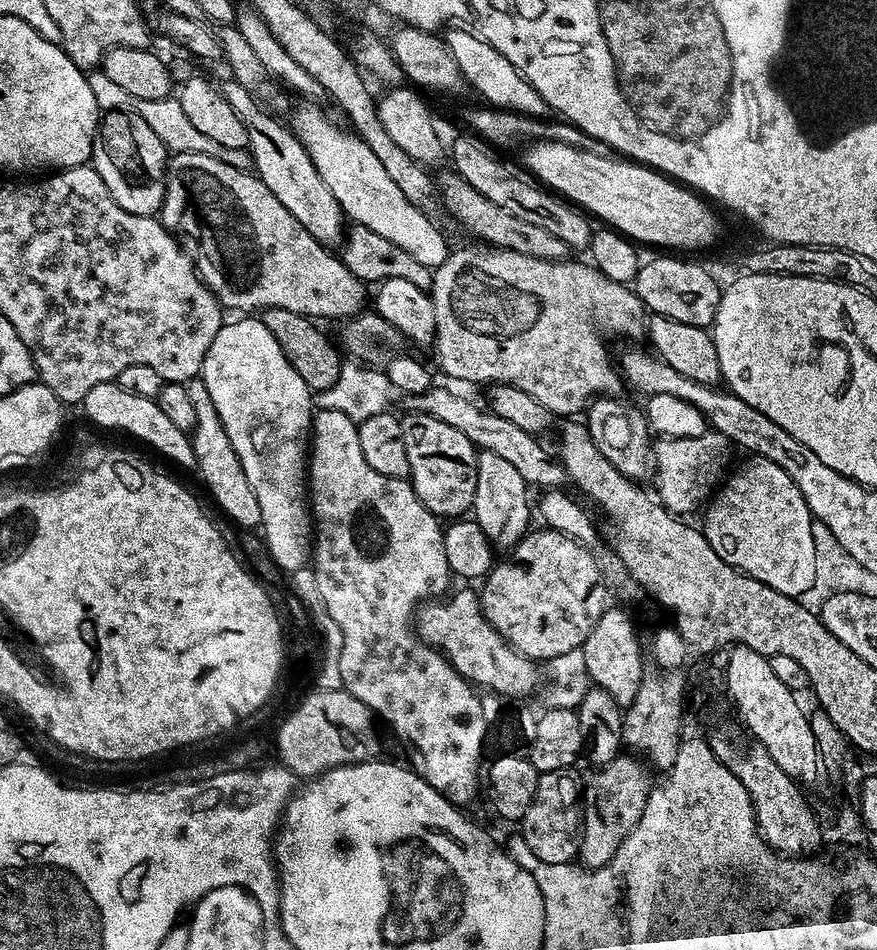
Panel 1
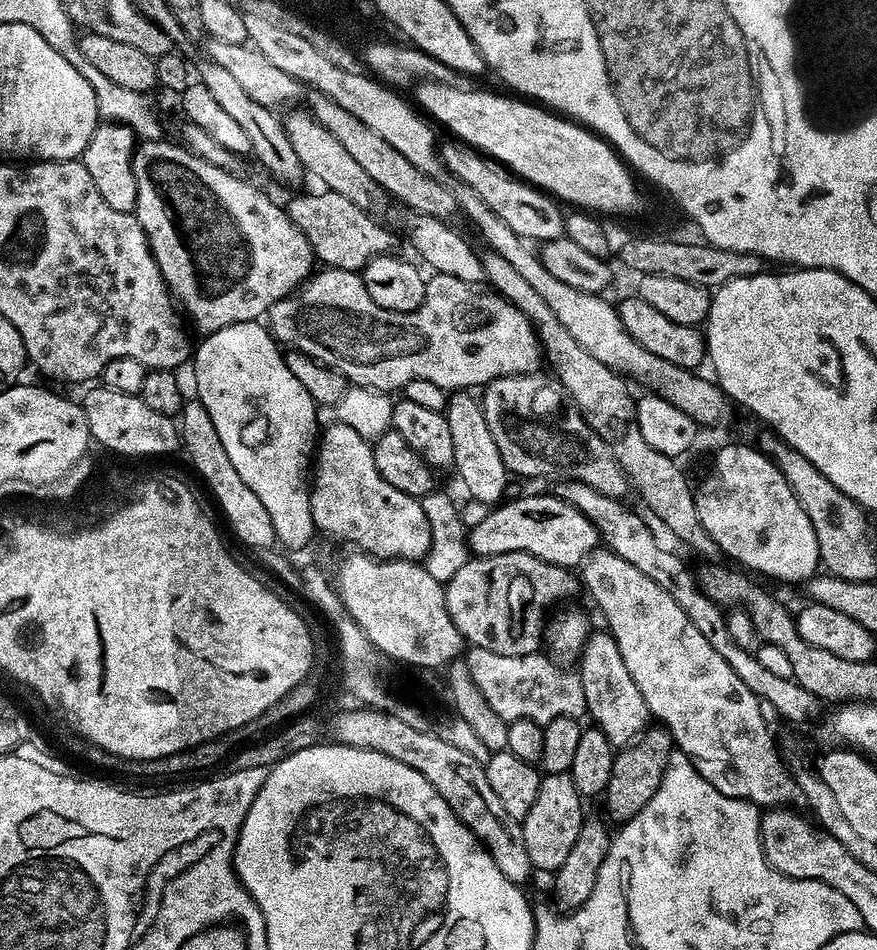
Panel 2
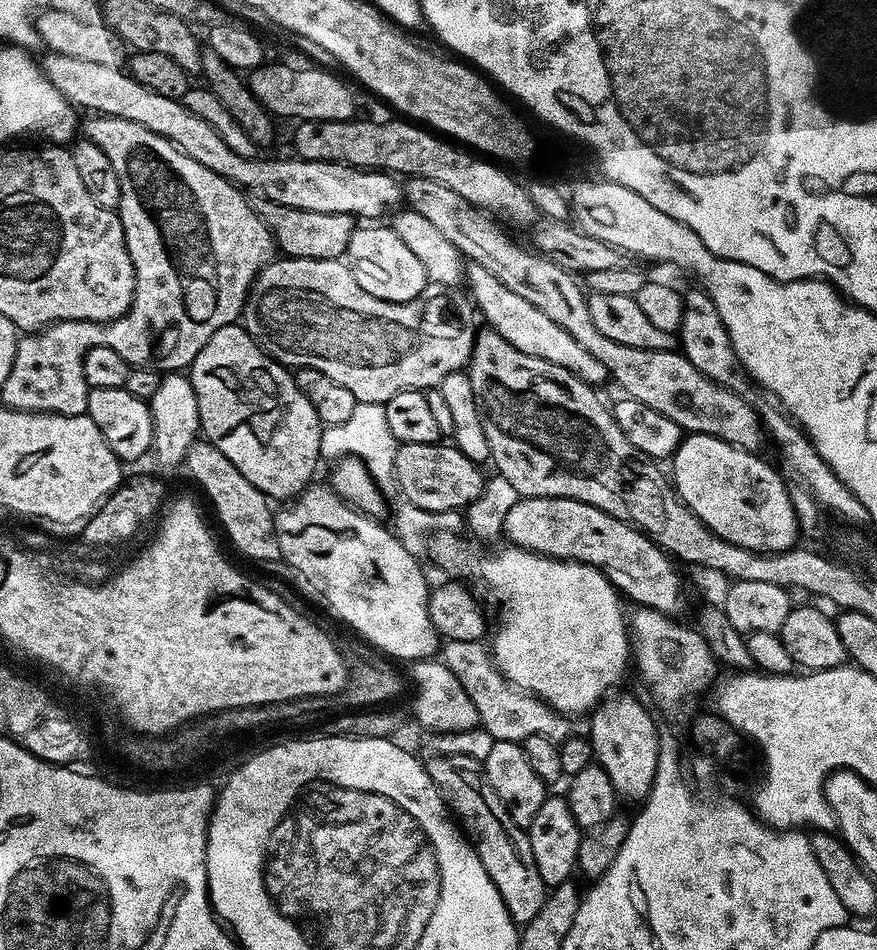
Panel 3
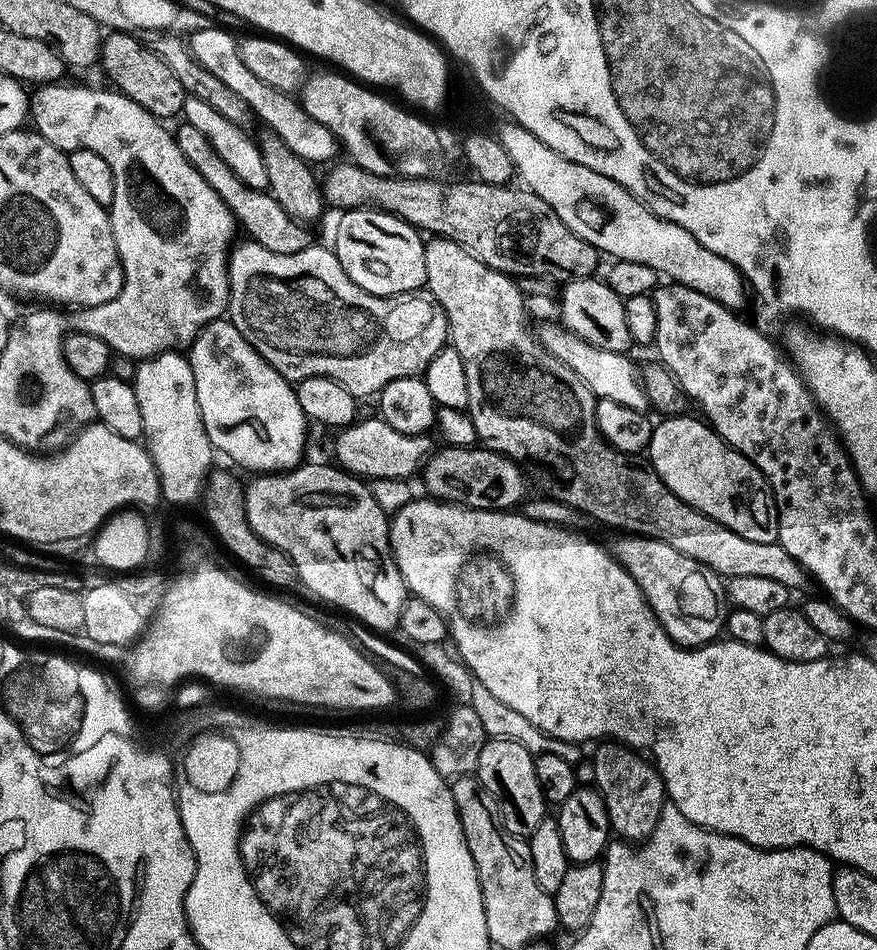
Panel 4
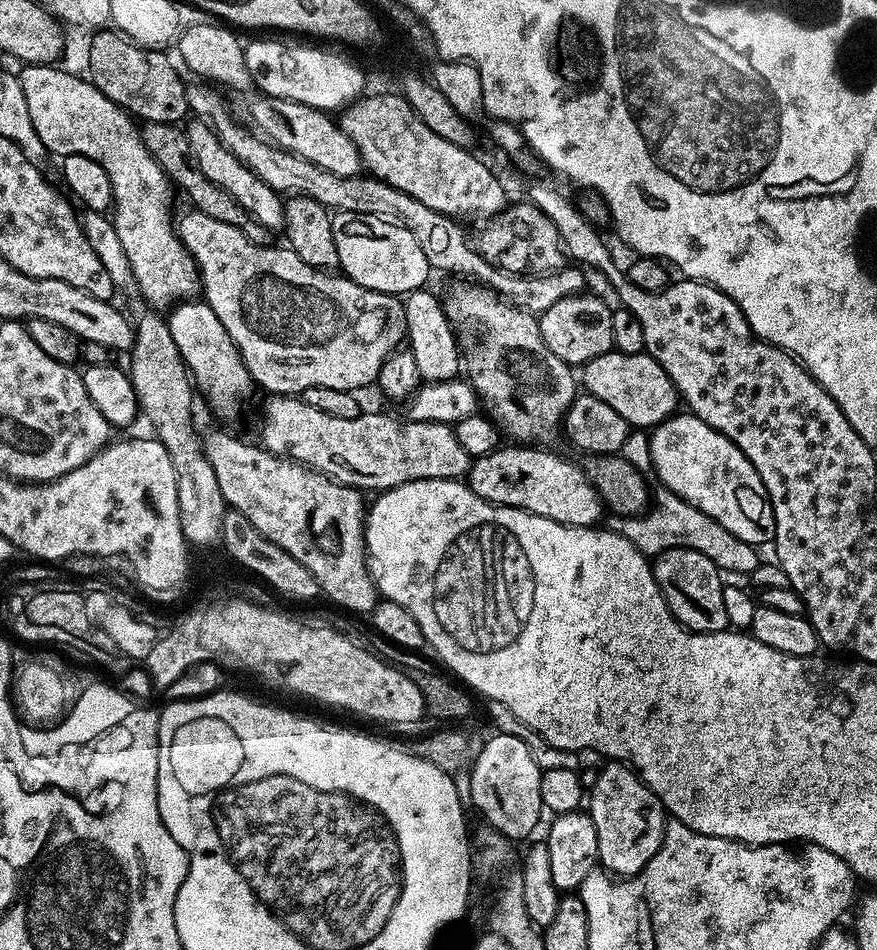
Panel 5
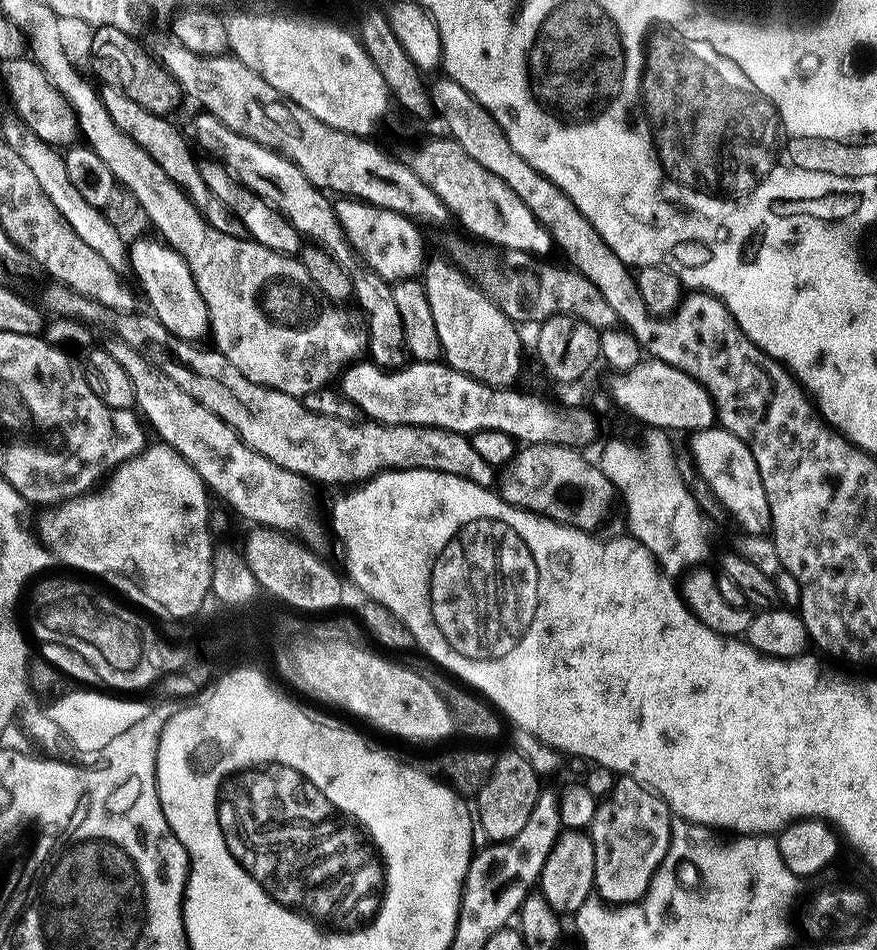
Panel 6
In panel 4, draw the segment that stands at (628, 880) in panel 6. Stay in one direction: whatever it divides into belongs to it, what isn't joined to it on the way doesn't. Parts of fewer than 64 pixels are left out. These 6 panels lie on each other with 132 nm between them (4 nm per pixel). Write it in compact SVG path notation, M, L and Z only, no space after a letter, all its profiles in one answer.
M604 742L597 748L600 749L596 756L591 757L596 775L594 787L606 802L606 814L612 832L620 835L617 837L624 842L647 840L654 826L658 826L660 812L666 803L664 780L657 772L655 763L639 751L629 748L627 744Z

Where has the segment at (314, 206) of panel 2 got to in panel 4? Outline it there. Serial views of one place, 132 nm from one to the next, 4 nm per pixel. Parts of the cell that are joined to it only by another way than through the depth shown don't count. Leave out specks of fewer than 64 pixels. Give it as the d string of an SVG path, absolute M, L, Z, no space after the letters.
M183 122L177 124L177 128L174 128L174 137L178 150L182 152L186 162L190 162L190 166L210 184L210 190L214 190L214 194L218 194L218 198L228 207L230 214L236 219L237 225L242 232L248 235L245 237L251 243L262 246L266 250L274 250L274 254L298 254L298 250L306 250L310 247L313 240L308 232L311 231L305 225L291 220L286 214L286 210L282 210L282 206L278 206L278 202L274 202L274 198L266 190L259 192L246 186L226 166L226 162L222 162L222 158L218 158L214 146L210 146L210 142L206 142L206 137L195 126Z

